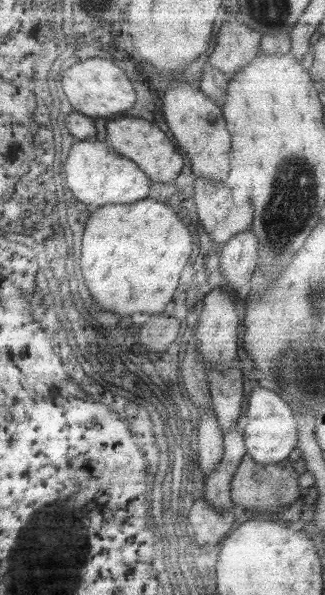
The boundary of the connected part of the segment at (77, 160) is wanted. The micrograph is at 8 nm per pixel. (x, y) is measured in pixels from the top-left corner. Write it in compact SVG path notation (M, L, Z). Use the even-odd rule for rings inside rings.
M75 142L63 164L63 180L77 202L101 206L129 204L147 196L150 183L147 175L133 161L109 149L103 142Z

